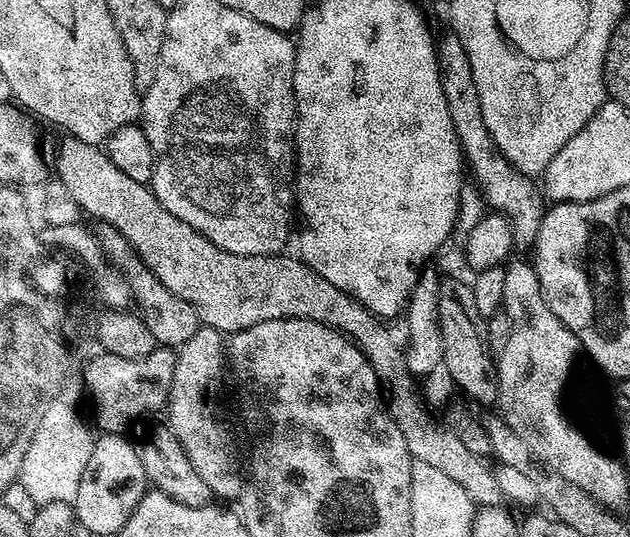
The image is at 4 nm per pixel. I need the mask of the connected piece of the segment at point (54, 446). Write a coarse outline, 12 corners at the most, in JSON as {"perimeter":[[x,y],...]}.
{"perimeter":[[59,399],[43,411],[19,482],[38,506],[72,502],[95,433]]}

